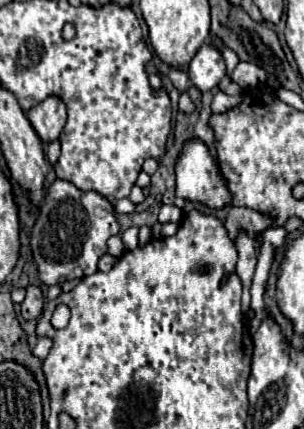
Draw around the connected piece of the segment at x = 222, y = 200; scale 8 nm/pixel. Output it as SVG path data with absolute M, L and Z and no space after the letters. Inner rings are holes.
M203 142L185 144L177 162L177 196L203 202L209 208L223 208L231 202L231 192L215 160Z

